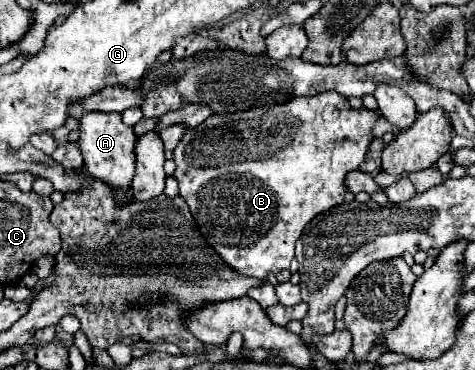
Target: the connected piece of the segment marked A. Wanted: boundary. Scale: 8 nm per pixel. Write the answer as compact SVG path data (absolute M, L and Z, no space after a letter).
M89 111L85 115L81 115L81 125L79 125L79 149L81 149L81 155L83 155L83 161L85 161L85 167L89 167L89 173L95 177L95 179L101 179L103 183L111 185L111 187L129 187L131 185L131 179L135 175L135 133L133 133L133 127L125 125L121 121L121 113L107 113L103 115L101 111Z

